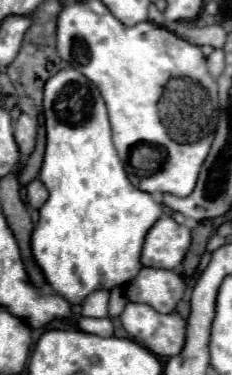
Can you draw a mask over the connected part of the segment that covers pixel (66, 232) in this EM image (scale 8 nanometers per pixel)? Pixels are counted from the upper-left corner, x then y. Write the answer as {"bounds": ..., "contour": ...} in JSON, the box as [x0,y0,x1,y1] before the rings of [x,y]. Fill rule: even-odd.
{"bounds":[31,69,163,305],"contour":[[[61,69],[59,73],[55,73],[47,83],[45,83],[45,99],[43,99],[43,111],[45,111],[45,127],[47,127],[47,149],[45,149],[45,159],[43,159],[43,167],[41,167],[41,173],[39,173],[39,179],[43,181],[43,185],[47,187],[49,191],[49,199],[45,201],[45,205],[39,209],[39,223],[35,225],[33,229],[33,235],[31,235],[31,249],[33,249],[33,257],[37,261],[37,265],[43,269],[43,275],[47,279],[47,283],[51,285],[51,289],[61,295],[63,299],[69,301],[69,305],[81,305],[89,293],[97,291],[97,289],[111,289],[111,287],[117,287],[117,285],[125,285],[129,283],[133,277],[137,277],[137,273],[143,269],[141,265],[141,245],[145,241],[145,233],[155,225],[155,221],[161,217],[163,213],[163,205],[157,203],[153,199],[153,195],[133,187],[127,179],[127,173],[123,169],[123,163],[119,161],[117,157],[117,151],[113,147],[113,141],[111,141],[111,127],[109,127],[109,117],[107,117],[107,109],[105,109],[105,101],[101,97],[101,93],[97,91],[97,87],[87,79],[83,77],[77,69]]]}

